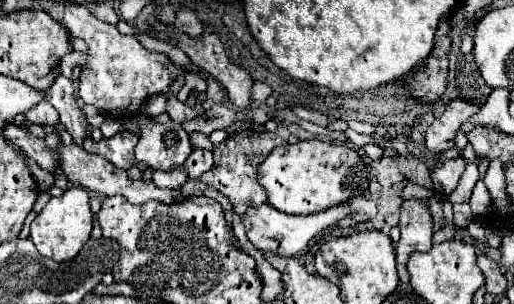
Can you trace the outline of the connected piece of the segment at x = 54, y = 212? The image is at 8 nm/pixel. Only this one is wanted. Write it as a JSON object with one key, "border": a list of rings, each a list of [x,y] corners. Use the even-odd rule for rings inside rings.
{"border":[[[69,188],[61,198],[51,198],[41,214],[31,222],[31,240],[37,246],[39,254],[55,260],[67,262],[79,254],[85,242],[91,238],[93,214],[89,208],[89,194],[85,188]]]}

